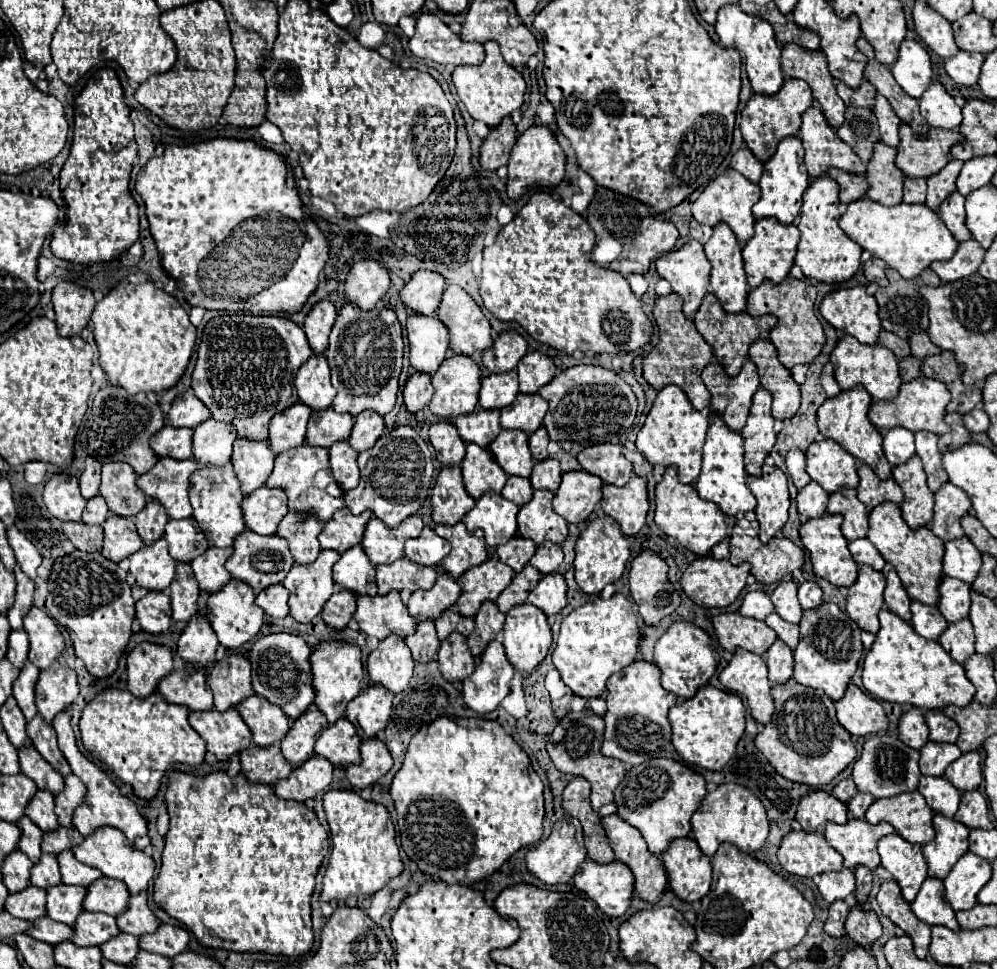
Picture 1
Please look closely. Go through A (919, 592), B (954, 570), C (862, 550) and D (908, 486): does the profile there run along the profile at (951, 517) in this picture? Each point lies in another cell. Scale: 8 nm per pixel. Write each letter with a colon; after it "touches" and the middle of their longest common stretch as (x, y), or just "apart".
A: touches (936, 534)
B: touches (955, 539)
C: apart
D: touches (933, 509)

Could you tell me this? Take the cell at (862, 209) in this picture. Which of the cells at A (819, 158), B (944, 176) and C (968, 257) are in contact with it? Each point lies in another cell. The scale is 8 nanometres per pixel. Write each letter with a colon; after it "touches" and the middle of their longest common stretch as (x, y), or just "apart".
A: apart
B: touches (930, 208)
C: touches (945, 259)

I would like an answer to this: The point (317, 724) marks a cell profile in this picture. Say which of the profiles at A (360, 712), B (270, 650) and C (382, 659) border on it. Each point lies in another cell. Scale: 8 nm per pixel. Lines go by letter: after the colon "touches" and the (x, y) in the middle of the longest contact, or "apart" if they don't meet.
A: apart
B: touches (302, 714)
C: apart

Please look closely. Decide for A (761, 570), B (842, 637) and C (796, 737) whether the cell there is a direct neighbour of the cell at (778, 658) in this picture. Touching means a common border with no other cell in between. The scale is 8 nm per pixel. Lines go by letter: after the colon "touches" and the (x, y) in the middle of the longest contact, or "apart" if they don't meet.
A: apart
B: touches (793, 664)
C: touches (782, 683)

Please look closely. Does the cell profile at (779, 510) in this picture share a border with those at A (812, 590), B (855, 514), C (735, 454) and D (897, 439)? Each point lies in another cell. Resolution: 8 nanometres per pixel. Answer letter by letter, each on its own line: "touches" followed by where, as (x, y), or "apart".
A: apart
B: apart
C: touches (751, 492)
D: apart

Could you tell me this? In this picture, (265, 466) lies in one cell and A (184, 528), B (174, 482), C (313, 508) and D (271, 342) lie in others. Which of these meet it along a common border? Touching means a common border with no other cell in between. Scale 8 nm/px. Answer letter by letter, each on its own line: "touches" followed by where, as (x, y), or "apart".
A: apart
B: apart
C: touches (272, 470)
D: touches (251, 439)

